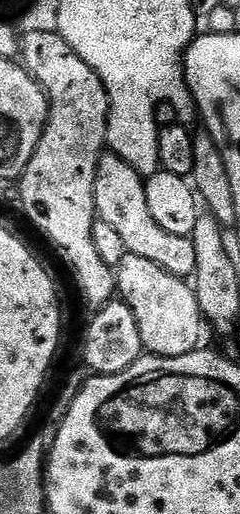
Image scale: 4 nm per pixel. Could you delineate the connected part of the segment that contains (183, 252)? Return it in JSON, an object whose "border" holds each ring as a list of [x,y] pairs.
{"border":[[[112,151],[106,152],[97,162],[97,178],[93,184],[93,207],[96,220],[108,223],[123,239],[126,253],[139,255],[139,259],[147,259],[155,263],[155,267],[163,267],[176,277],[192,278],[197,271],[195,247],[192,237],[171,235],[151,219],[151,210],[147,208],[145,181],[123,159],[119,159]]]}

